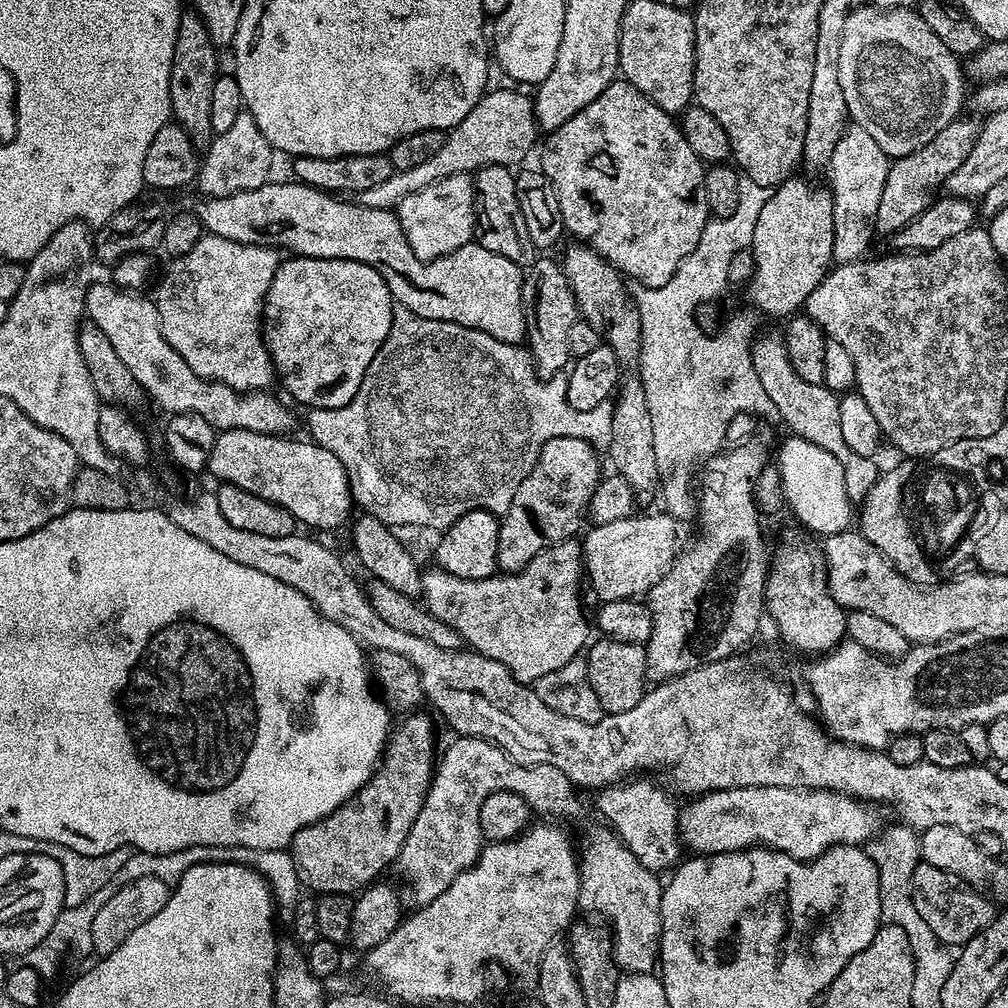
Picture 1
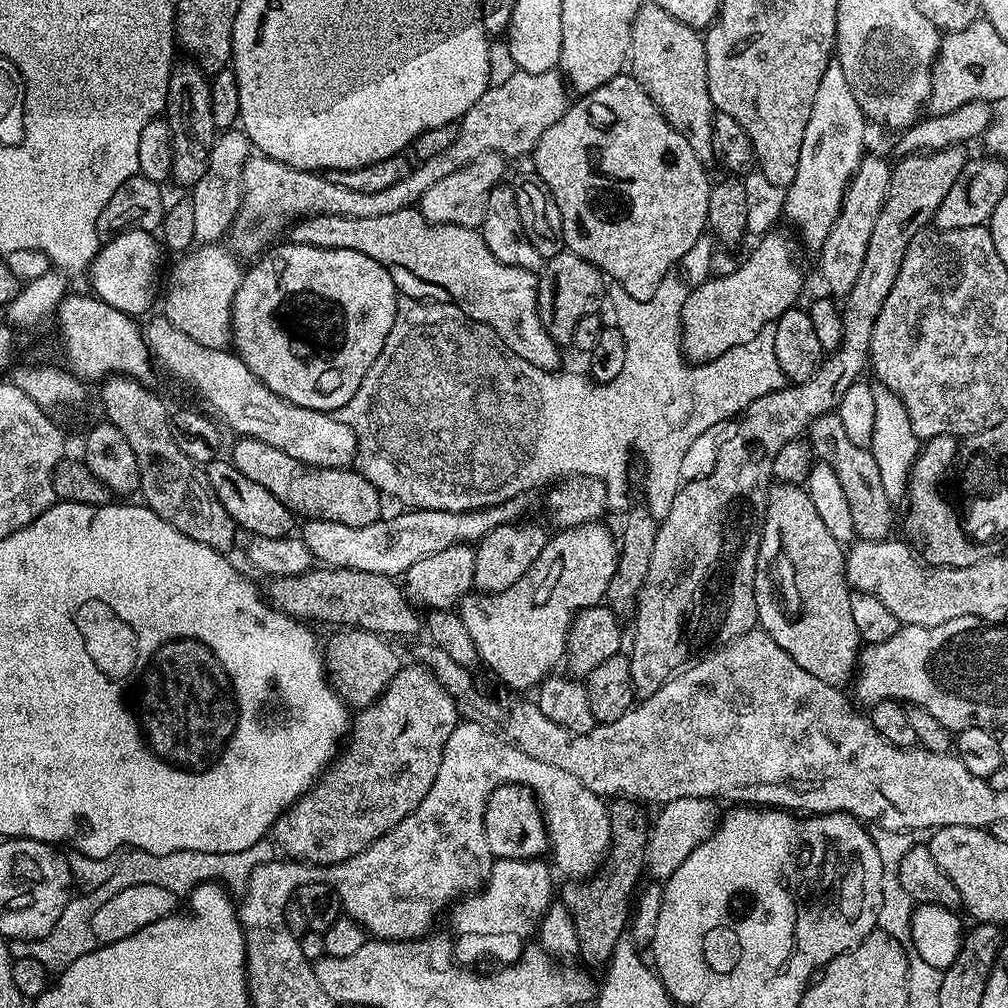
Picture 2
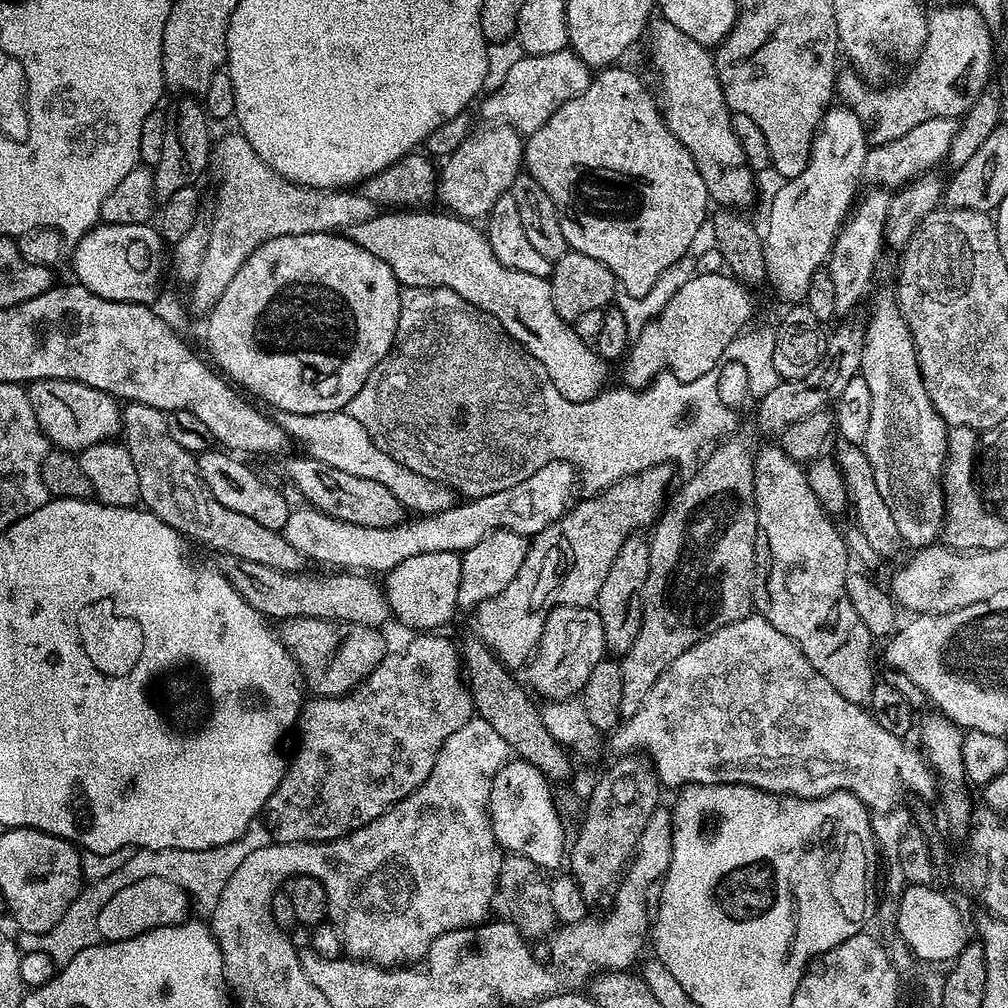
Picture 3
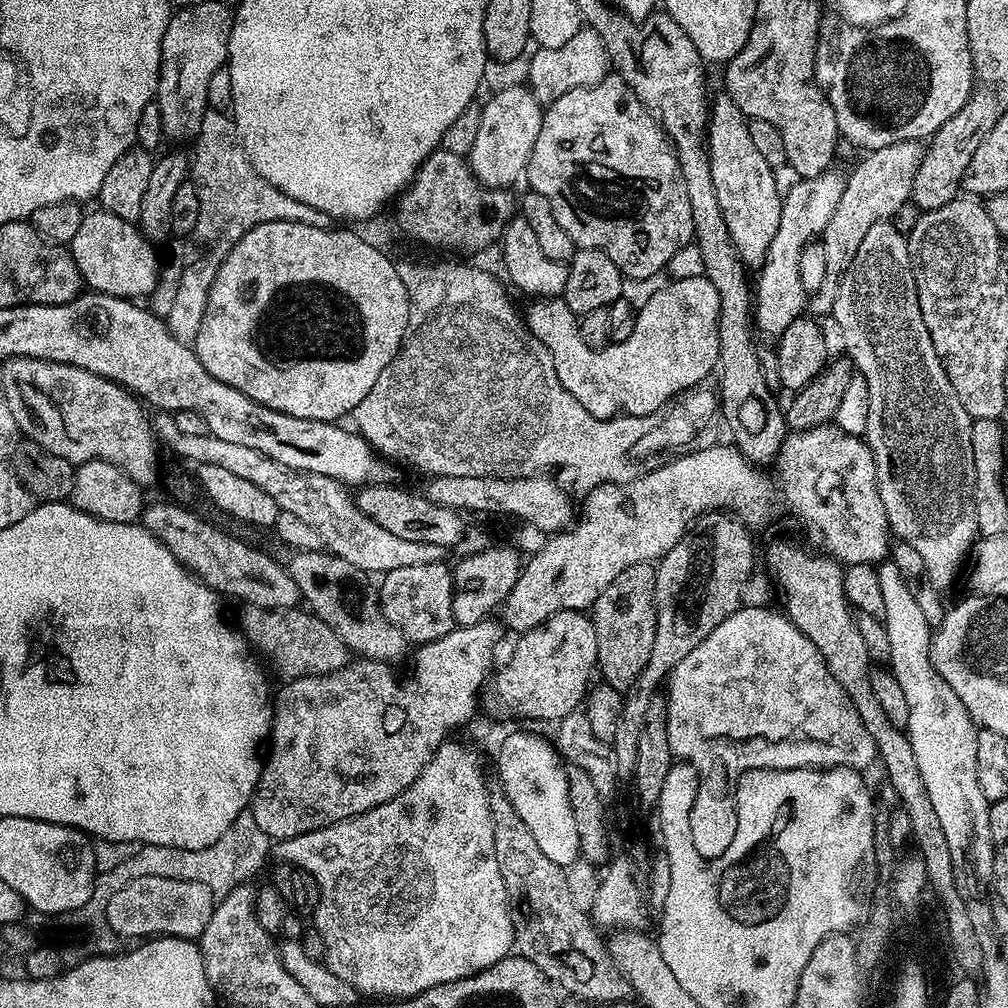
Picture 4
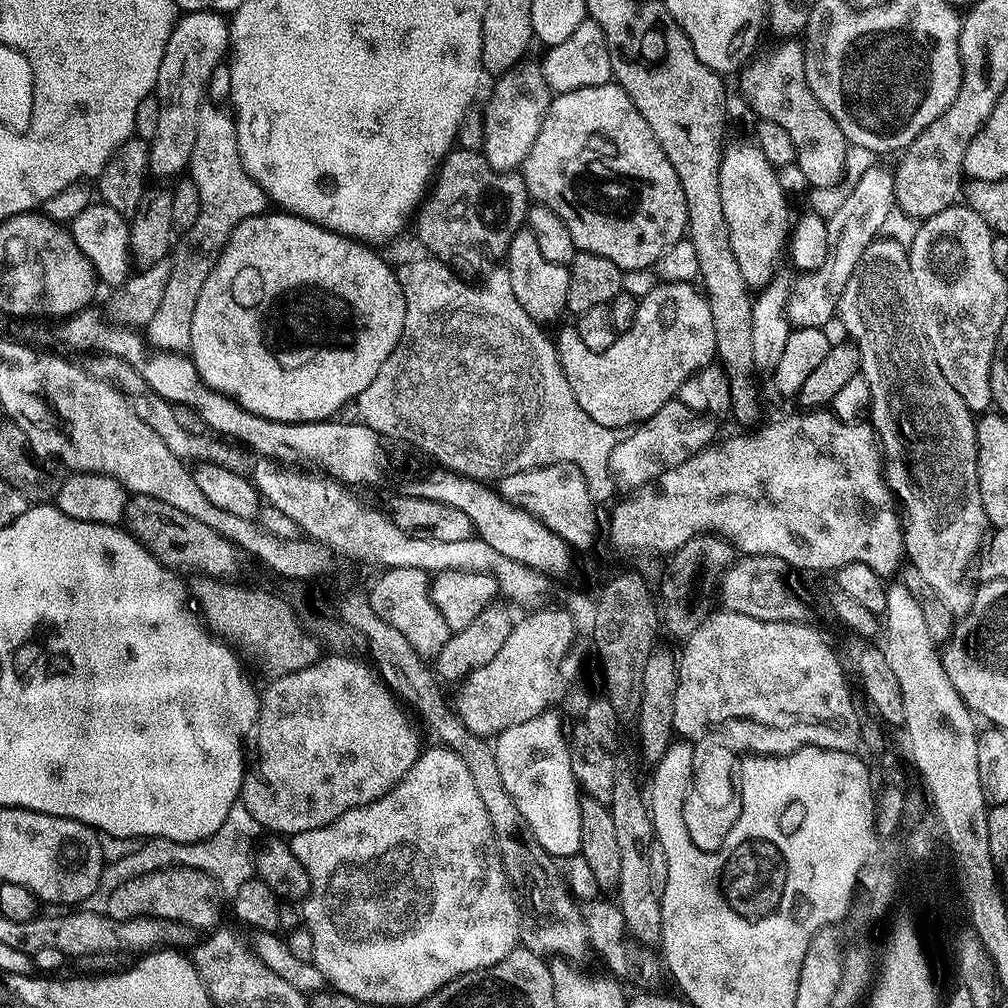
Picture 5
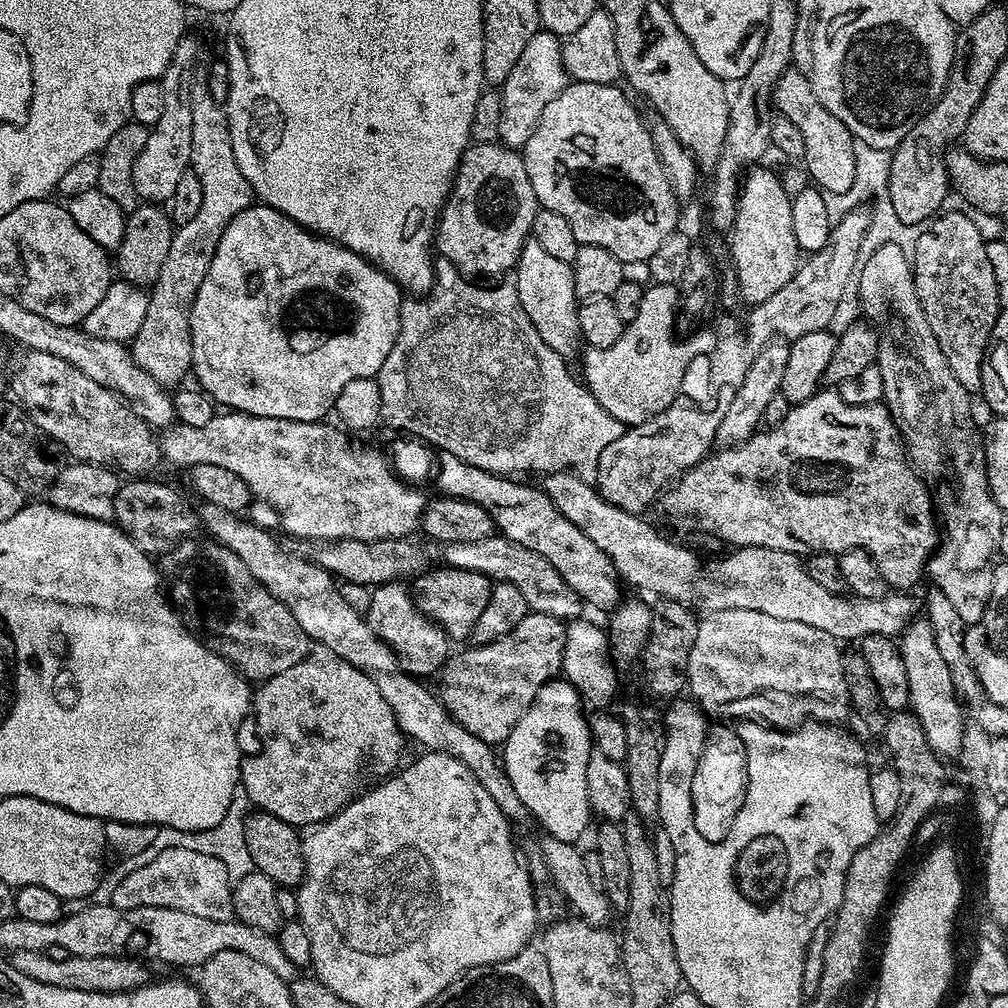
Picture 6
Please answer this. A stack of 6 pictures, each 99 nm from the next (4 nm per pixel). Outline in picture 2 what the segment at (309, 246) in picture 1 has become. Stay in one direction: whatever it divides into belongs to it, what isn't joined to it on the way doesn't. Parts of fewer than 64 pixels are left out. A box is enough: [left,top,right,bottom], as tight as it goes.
[291,206,561,372]

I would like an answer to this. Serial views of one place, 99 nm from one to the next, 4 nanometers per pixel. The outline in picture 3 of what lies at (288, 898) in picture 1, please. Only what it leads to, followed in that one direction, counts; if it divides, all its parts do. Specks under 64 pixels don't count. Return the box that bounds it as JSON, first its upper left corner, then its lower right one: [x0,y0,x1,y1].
[14,822,270,966]

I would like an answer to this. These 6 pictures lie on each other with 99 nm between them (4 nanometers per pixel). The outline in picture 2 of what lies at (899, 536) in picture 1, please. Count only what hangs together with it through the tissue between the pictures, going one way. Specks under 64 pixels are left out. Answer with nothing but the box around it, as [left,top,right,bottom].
[903,436,998,568]

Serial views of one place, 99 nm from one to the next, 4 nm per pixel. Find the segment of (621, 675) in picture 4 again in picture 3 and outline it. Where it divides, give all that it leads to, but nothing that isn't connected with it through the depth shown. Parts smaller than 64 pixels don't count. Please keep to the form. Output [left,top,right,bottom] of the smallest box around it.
[594,534,650,658]

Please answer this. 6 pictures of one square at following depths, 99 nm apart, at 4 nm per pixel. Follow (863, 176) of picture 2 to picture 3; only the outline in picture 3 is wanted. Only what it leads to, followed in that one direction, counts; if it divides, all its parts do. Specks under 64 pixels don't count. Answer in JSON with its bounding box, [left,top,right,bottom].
[826,190,892,314]

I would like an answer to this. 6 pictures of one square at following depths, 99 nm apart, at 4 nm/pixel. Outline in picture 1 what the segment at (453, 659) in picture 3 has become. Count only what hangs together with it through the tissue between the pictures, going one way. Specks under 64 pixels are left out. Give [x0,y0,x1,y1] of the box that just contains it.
[289,710,438,895]

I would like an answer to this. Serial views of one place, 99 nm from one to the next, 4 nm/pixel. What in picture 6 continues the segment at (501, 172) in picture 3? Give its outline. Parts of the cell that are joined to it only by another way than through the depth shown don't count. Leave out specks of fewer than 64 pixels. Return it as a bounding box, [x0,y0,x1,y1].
[499,31,570,149]

